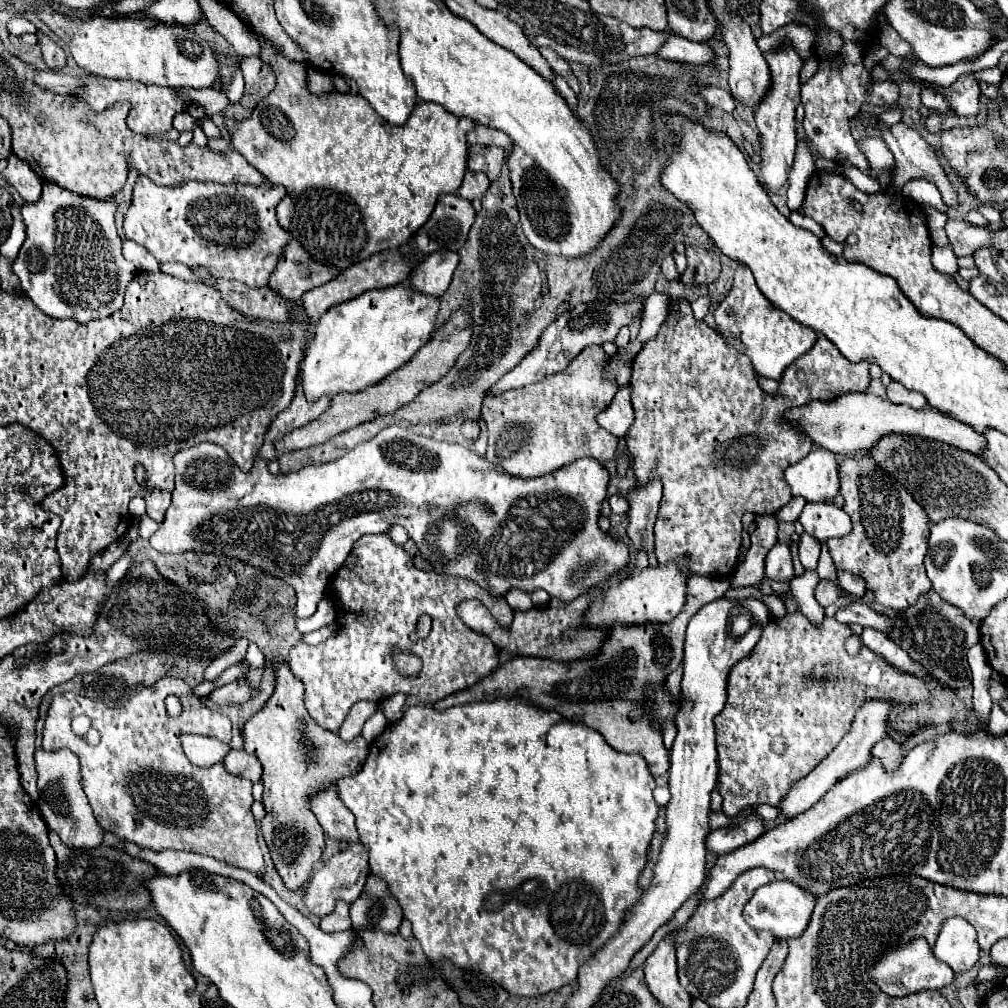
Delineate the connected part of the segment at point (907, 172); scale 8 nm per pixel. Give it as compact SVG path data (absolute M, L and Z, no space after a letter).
M898 122L894 126L880 126L880 130L882 130L882 138L884 138L886 146L890 148L890 152L894 154L894 160L896 160L896 168L898 168L896 176L898 176L898 180L894 180L894 184L902 188L902 184L910 182L914 178L926 178L926 180L930 180L930 182L934 182L938 186L938 190L942 192L944 202L948 206L958 208L958 198L956 198L956 194L954 194L954 190L952 190L952 186L950 186L950 182L948 182L948 178L946 178L940 162L936 158L934 150L928 146L928 142L924 138L920 138L918 132L914 132L912 128L908 128L904 122Z

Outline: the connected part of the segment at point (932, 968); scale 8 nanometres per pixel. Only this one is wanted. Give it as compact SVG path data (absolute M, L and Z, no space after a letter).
M922 938L912 940L912 944L906 944L906 948L896 948L894 952L888 952L886 958L878 960L878 964L870 972L876 984L882 988L882 992L890 996L906 996L906 994L920 992L920 990L942 990L950 986L954 980L952 968L940 962L932 954L932 948L926 944L926 940Z

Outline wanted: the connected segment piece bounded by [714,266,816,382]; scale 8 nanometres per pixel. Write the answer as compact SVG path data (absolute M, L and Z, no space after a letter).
M738 266L734 284L728 292L728 296L716 306L714 310L714 330L738 352L746 354L752 360L756 376L780 380L784 370L804 356L816 342L816 332L802 326L794 318L790 318L786 312L770 304L770 300L760 292L760 288L754 284L754 276L748 268Z

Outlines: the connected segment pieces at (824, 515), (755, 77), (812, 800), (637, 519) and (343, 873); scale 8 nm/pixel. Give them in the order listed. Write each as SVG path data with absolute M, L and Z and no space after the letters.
M806 504L800 514L800 524L818 542L846 536L852 530L850 516L834 504Z
M726 14L726 38L724 40L726 40L726 46L730 50L730 54L728 54L728 58L730 58L730 76L728 76L730 94L736 102L750 106L750 108L756 108L764 100L766 92L770 90L772 76L770 76L768 62L762 56L762 52L758 50L756 40L750 32L750 26L734 14Z
M870 700L864 704L862 710L858 710L852 730L842 738L842 742L836 746L836 750L822 760L822 764L816 766L816 770L812 770L808 776L796 780L792 784L792 788L784 794L784 798L780 800L780 804L776 806L780 816L784 816L784 820L792 820L800 814L804 814L806 810L810 810L816 802L820 802L828 790L832 790L844 776L848 776L854 770L864 768L870 762L870 750L874 748L874 744L882 738L886 738L886 718L888 718L888 704L880 702L880 700Z
M658 480L648 482L640 490L632 490L628 494L630 502L628 538L632 540L636 552L644 550L648 554L650 566L658 564L654 556L654 524L660 510L660 498L662 498L662 484Z
M354 844L354 848L344 848L340 850L340 854L332 856L328 864L324 864L320 870L316 870L312 874L310 880L310 892L306 892L304 896L304 906L310 914L314 916L326 916L334 910L334 902L336 900L344 900L344 902L354 902L360 898L364 884L368 880L370 874L370 866L368 866L368 856L366 856L366 846L364 844Z

